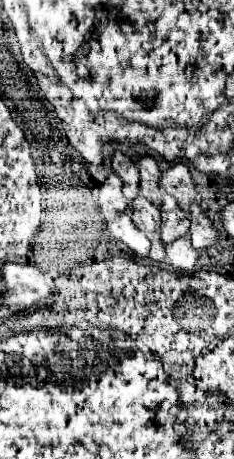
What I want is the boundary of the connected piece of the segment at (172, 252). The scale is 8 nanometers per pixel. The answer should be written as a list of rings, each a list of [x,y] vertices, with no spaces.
[[[188,235],[180,237],[176,243],[166,245],[166,261],[168,261],[176,271],[192,271],[196,259],[198,259],[198,253],[196,253],[196,249],[190,245]]]

